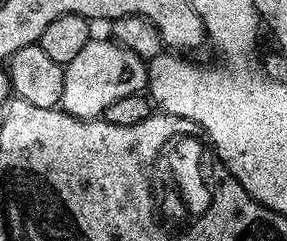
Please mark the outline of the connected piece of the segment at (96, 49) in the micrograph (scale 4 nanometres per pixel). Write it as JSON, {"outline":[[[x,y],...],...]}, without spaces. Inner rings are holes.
{"outline":[[[92,37],[80,54],[63,68],[65,88],[61,88],[59,106],[74,118],[102,118],[109,104],[147,90],[148,63],[145,59],[118,42],[104,38]]]}

